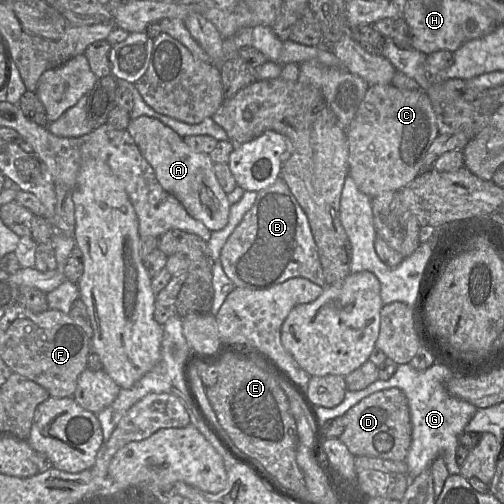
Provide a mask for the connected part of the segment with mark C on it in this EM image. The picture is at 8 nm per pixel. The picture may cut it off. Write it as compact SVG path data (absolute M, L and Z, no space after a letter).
M392 84L371 85L346 135L349 175L361 192L374 198L388 191L400 191L424 170L424 157L438 136L438 126L426 92L402 90Z

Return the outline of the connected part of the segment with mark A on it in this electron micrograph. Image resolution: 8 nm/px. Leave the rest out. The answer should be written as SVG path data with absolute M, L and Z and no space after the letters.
M140 116L131 120L127 131L154 169L163 189L175 196L190 216L201 221L210 231L219 231L227 225L231 205L228 194L218 182L214 162L208 154L193 151L173 129L153 117Z

